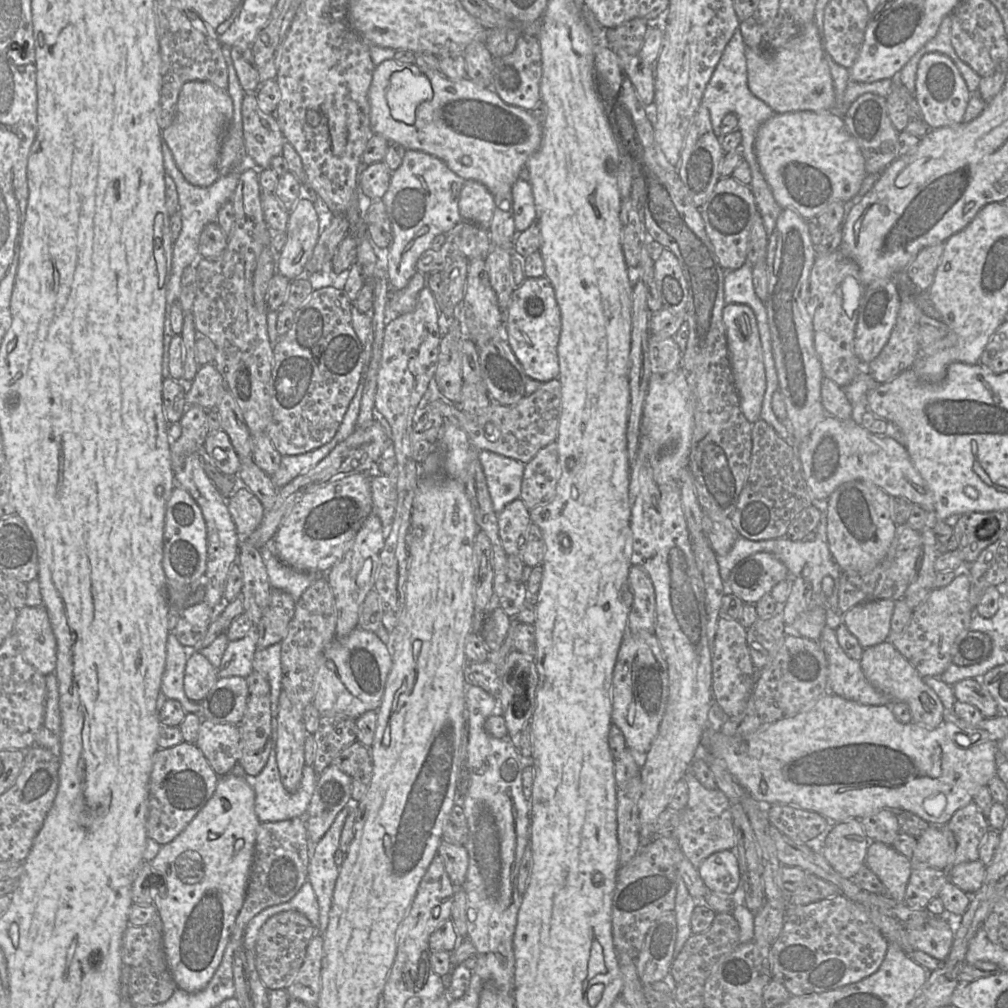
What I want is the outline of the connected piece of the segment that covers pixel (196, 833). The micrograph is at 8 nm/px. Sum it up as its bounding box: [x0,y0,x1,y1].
[150,772,260,993]

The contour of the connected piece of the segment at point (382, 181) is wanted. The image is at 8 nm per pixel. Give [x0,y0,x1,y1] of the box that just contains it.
[358,161,393,201]

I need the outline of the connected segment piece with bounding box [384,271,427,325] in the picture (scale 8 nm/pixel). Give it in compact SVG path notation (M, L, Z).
M416 271L407 286L401 290L390 289L389 284L388 300L385 309L386 317L384 317L385 325L399 315L414 311L418 295L426 285L426 277L427 275Z

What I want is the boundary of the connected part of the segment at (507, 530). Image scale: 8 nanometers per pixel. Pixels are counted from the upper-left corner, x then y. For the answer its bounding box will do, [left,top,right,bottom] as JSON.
[498,498,531,555]

